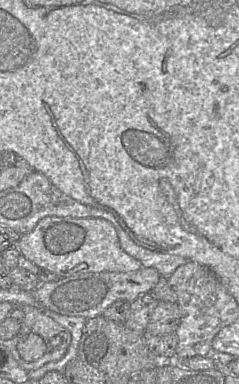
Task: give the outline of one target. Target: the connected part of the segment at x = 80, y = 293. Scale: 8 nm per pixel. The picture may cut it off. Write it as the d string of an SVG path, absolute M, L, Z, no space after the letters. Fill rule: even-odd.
M145 267L135 272L75 274L55 282L40 283L31 293L42 308L64 316L90 319L102 315L116 301L124 300L131 303L139 296L151 293L160 277L156 269Z

